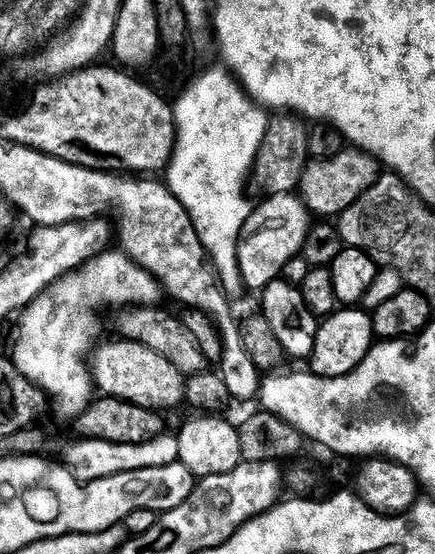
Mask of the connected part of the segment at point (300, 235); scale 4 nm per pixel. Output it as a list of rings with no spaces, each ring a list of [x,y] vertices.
[[[298,194],[267,195],[264,200],[260,207],[258,205],[252,210],[239,235],[238,244],[240,277],[243,279],[244,288],[248,292],[255,291],[255,293],[262,292],[264,287],[282,276],[279,274],[286,269],[287,262],[304,250],[304,243],[313,226],[313,216]]]

